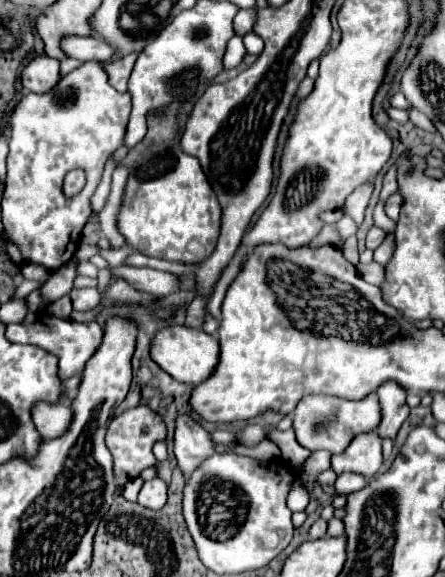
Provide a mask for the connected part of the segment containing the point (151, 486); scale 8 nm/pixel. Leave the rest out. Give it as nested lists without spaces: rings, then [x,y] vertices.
[[[153,478],[143,484],[139,492],[139,504],[151,510],[161,510],[163,504],[167,502],[167,484],[161,478]]]

